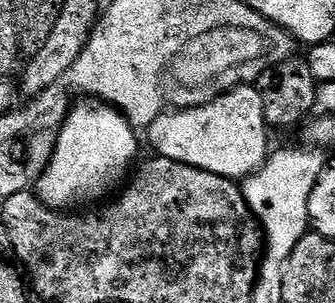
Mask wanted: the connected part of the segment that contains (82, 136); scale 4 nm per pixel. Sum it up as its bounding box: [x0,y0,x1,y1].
[34,101,140,209]

